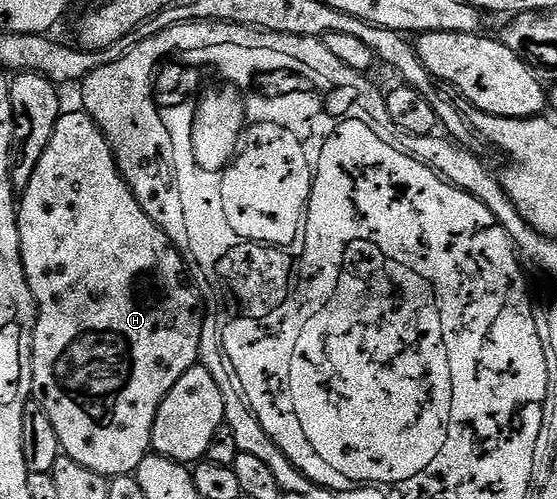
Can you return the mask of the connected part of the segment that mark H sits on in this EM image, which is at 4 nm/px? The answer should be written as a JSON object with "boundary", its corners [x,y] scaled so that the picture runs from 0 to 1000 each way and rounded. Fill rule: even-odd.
{"boundary":[[[136,216],[111,226],[99,248],[99,265],[92,265],[92,289],[70,313],[70,329],[63,329],[63,353],[56,353],[56,369],[36,391],[31,417],[31,455],[38,483],[38,519],[59,599],[66,603],[66,653],[59,659],[59,788],[57,796],[92,834],[92,850],[99,850],[99,874],[106,874],[106,890],[115,916],[149,930],[149,938],[163,938],[163,946],[178,946],[197,962],[244,952],[250,930],[262,910],[269,908],[275,884],[271,866],[278,850],[278,834],[285,826],[285,810],[314,778],[314,762],[329,754],[345,733],[355,731],[361,707],[361,667],[366,657],[364,597],[354,591],[332,567],[332,525],[323,501],[296,471],[294,461],[250,417],[250,401],[235,385],[235,377],[217,353],[203,299],[189,277],[189,267],[167,244],[167,234],[151,218]]]}

